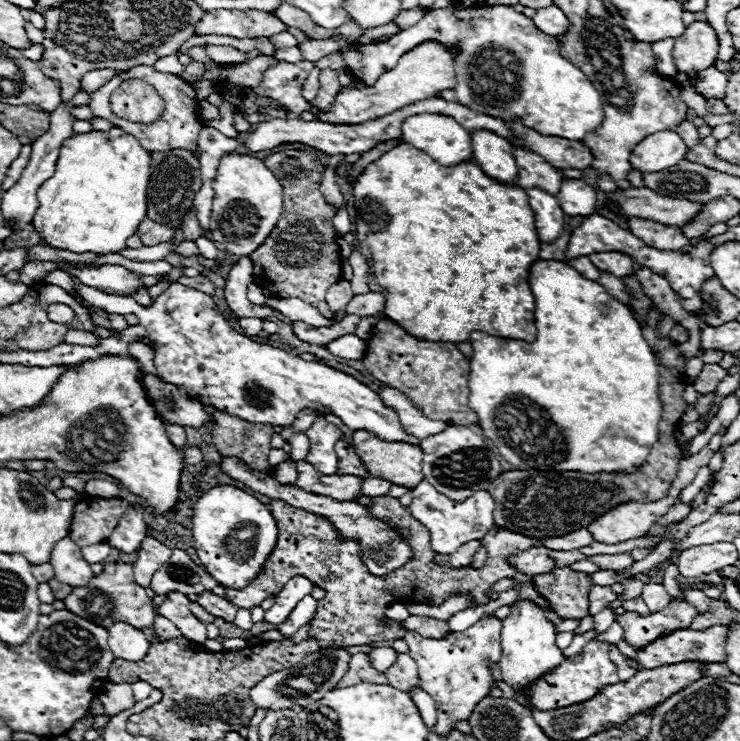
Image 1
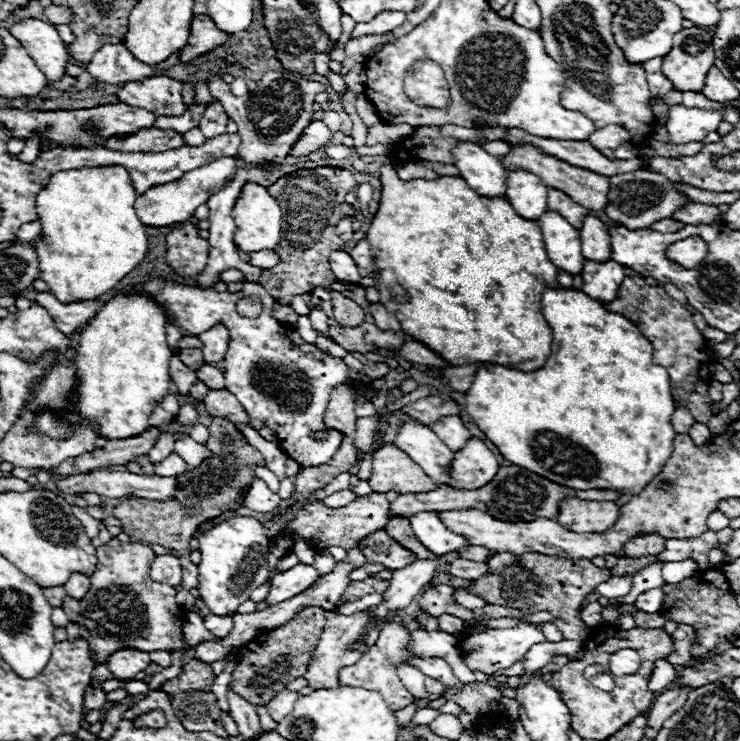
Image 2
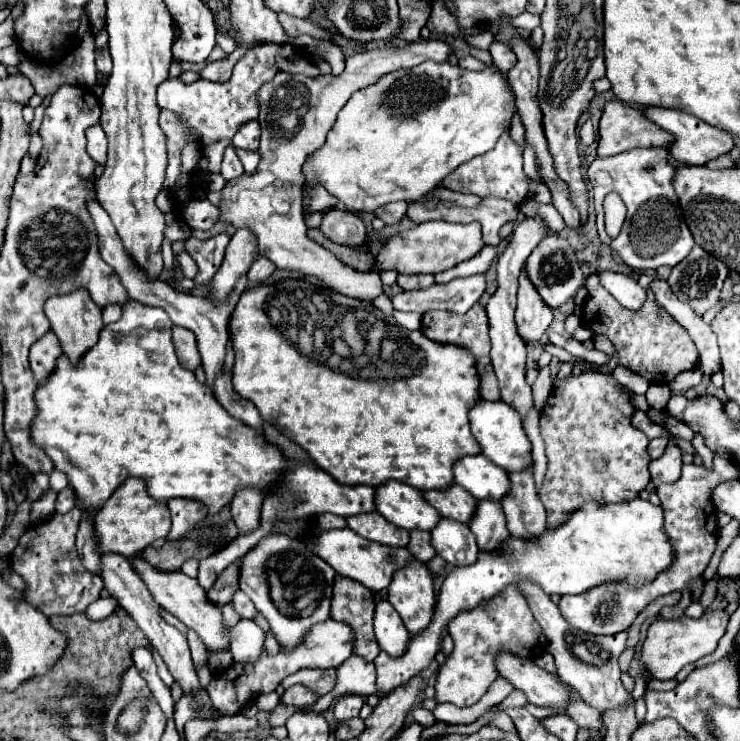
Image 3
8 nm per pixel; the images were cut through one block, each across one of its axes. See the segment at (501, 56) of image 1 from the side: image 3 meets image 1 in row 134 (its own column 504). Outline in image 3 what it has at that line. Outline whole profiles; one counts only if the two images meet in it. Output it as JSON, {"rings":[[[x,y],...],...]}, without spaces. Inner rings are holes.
{"rings":[[[636,498],[630,504],[588,502],[580,508],[580,512],[574,512],[566,524],[556,530],[546,530],[536,540],[520,542],[516,538],[508,538],[508,544],[504,544],[500,552],[480,552],[476,564],[452,568],[442,584],[432,628],[428,628],[424,636],[412,636],[404,656],[392,658],[386,652],[376,656],[376,686],[382,694],[388,694],[416,676],[434,660],[440,646],[440,634],[448,622],[458,612],[496,596],[506,584],[532,580],[540,584],[546,594],[560,596],[584,594],[590,588],[608,582],[628,582],[628,586],[640,588],[652,582],[660,572],[668,570],[672,560],[674,548],[664,532],[664,512],[660,506],[654,506],[642,498]]]}

